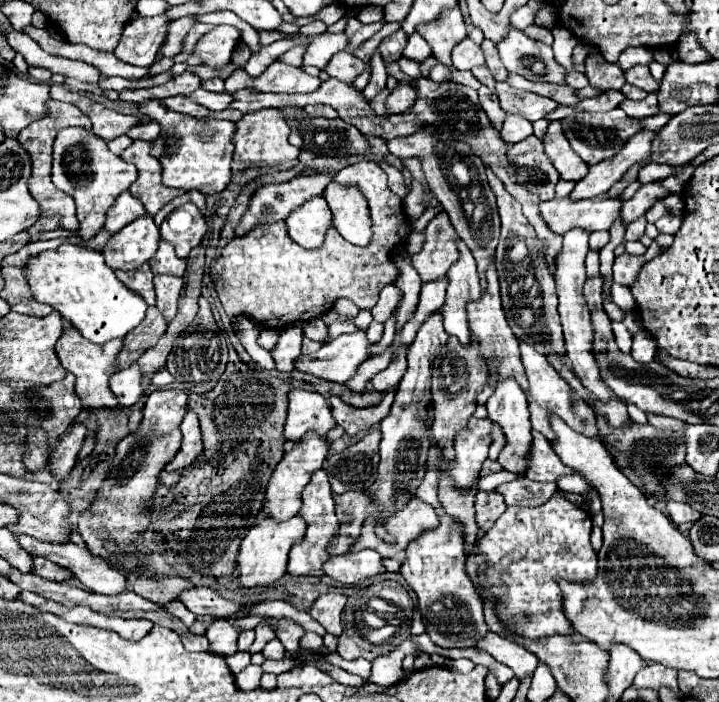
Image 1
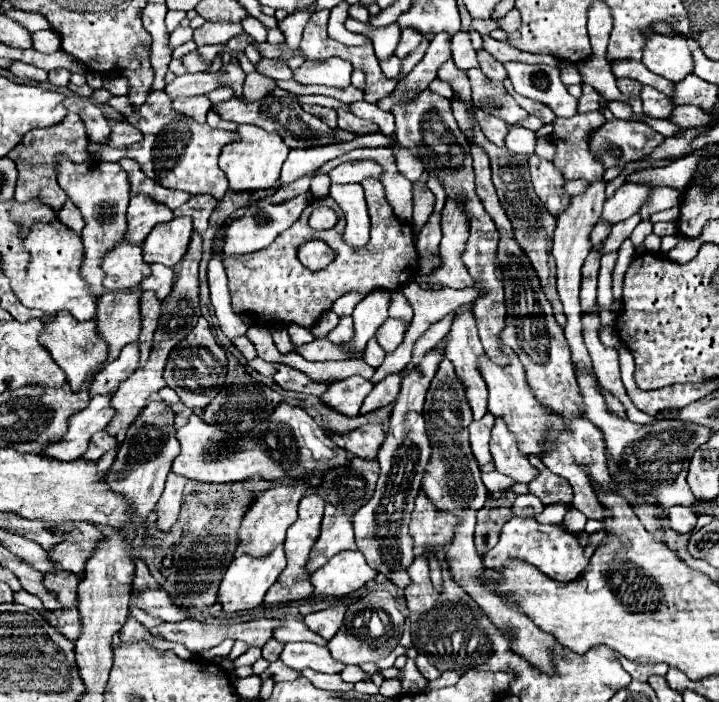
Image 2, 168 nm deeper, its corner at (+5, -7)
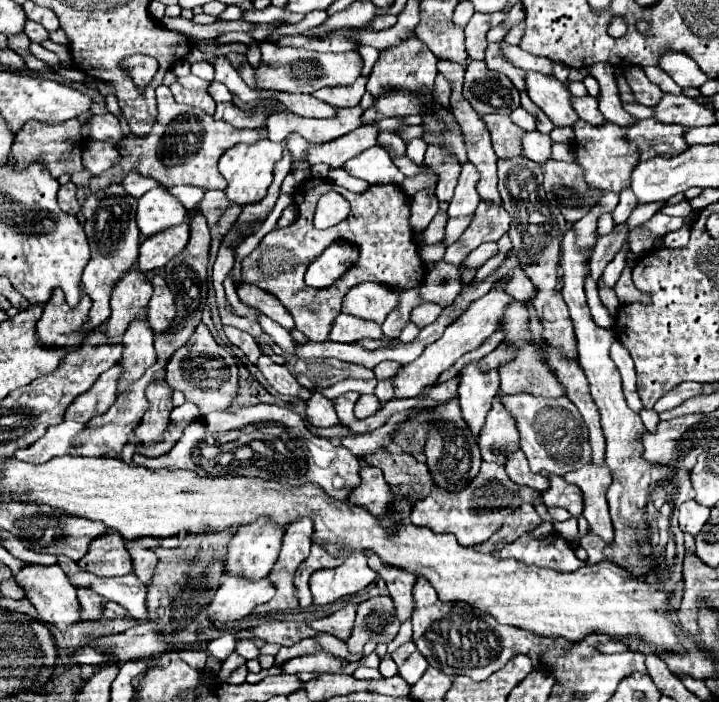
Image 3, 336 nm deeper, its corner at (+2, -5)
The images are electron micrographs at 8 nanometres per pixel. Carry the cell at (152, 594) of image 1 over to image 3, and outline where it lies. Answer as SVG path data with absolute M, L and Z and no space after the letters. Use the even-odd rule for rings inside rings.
M131 546L129 552L131 552L131 558L133 558L133 570L135 570L137 578L143 584L147 584L151 580L151 576L153 576L153 570L155 570L159 558L155 556L153 550L141 548L141 546Z

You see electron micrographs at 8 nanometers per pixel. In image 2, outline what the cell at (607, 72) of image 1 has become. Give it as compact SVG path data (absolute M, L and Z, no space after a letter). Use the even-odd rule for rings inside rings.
M582 86L584 94L578 100L578 112L590 112L590 110L598 110L600 108L600 94L592 88L592 86Z

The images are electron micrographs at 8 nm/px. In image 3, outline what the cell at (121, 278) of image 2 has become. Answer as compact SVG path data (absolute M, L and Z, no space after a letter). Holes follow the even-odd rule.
M131 270L119 284L115 284L111 296L111 316L105 324L107 344L121 344L121 338L133 320L147 320L147 304L151 294L153 286L139 270Z

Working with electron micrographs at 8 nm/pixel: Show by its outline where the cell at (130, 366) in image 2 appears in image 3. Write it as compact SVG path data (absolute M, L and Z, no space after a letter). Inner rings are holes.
M115 364L107 370L107 374L101 374L97 382L87 390L87 394L81 394L71 402L67 408L65 418L73 418L77 422L89 422L95 416L101 416L109 410L109 406L115 402L117 392L117 380L121 376L121 366Z

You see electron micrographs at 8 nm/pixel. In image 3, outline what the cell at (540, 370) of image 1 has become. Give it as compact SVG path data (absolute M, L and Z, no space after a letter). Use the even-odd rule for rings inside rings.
M587 464L581 470L569 472L563 476L567 482L577 484L585 496L585 510L583 516L589 522L589 530L603 538L605 542L613 542L613 524L607 506L607 488L611 484L611 474L607 466Z

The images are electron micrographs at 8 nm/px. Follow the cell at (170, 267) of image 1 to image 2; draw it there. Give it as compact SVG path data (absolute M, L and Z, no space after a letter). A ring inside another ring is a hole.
M152 264L152 274L142 280L142 290L154 290L162 300L170 294L174 284L174 270L162 264Z

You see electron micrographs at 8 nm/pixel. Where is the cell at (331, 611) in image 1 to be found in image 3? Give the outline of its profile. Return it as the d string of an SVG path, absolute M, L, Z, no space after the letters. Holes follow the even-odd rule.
M347 604L345 608L337 610L337 612L331 614L331 616L313 620L313 622L311 622L311 628L315 628L317 632L331 634L331 636L335 636L335 638L339 638L339 640L345 642L345 640L353 634L355 612L357 612L357 606L355 606L355 604Z

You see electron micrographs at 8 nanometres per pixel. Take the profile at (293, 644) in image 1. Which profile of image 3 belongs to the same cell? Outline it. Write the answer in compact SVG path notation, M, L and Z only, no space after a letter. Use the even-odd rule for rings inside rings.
M319 634L319 636L317 636L317 642L321 644L321 648L323 648L327 654L331 654L331 656L335 656L335 658L341 658L341 660L345 660L345 662L357 662L357 660L363 658L363 654L351 654L351 652L347 650L347 644L341 642L341 640L337 640L335 636Z

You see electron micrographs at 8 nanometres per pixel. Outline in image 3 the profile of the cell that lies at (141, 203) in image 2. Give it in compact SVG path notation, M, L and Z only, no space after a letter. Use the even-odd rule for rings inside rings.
M165 188L147 192L147 204L139 204L139 230L143 236L153 236L161 230L177 226L185 220L187 210Z

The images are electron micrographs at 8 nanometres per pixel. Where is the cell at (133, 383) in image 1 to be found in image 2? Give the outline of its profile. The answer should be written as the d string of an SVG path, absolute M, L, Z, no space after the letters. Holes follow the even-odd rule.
M112 392L94 396L88 408L72 416L68 424L68 432L62 436L62 440L56 440L56 444L52 444L52 448L48 448L46 454L64 462L78 460L86 452L86 446L92 434L98 430L104 430L114 418L116 410L110 406L112 396L114 396Z

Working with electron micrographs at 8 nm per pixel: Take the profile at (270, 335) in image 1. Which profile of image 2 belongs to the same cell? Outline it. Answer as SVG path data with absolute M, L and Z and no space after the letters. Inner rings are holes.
M240 336L240 338L236 338L234 340L234 346L242 352L242 356L250 362L250 360L254 360L256 358L256 348L254 348L254 344L246 338L246 336Z

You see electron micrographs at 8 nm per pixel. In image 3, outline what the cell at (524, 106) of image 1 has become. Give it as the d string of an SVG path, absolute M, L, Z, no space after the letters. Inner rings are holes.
M471 60L465 72L463 96L469 104L481 114L511 114L511 110L519 108L519 90L507 90L507 76L493 72L481 60Z

